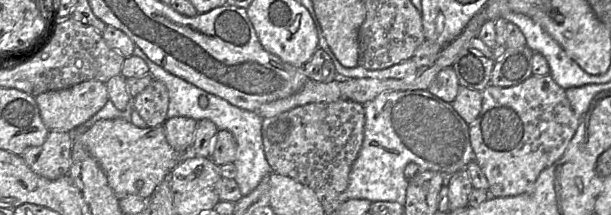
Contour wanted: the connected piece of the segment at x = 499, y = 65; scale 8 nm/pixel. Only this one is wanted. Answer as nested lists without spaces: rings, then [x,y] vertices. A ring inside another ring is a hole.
[[[528,47],[507,48],[504,55],[495,61],[490,84],[496,87],[516,86],[532,75],[532,56]]]

